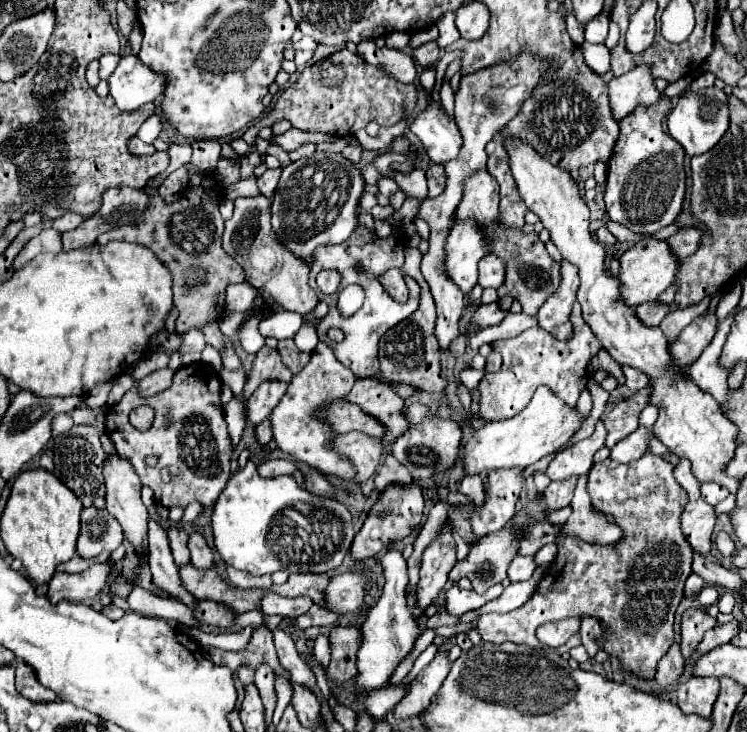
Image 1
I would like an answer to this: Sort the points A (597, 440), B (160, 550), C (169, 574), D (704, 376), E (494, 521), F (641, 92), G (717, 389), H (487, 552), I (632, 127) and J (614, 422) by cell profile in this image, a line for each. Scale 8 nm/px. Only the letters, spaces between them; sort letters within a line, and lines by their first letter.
A
B C
D G
E
F
H
I
J

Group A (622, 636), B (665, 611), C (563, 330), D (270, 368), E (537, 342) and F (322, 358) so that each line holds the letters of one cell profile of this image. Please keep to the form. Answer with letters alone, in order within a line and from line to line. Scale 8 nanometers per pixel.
A B
C
D
E
F

